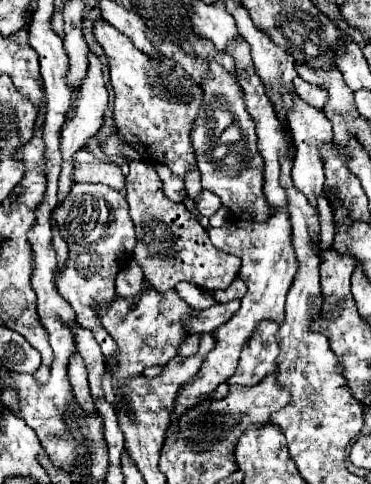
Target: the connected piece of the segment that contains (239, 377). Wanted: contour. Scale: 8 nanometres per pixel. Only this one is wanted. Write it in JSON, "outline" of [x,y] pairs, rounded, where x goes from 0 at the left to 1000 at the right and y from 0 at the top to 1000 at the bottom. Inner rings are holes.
{"outline":[[[722,663],[695,676],[695,688],[674,696],[674,713],[652,721],[636,771],[615,783],[615,795],[690,795],[717,775],[749,762],[749,671]]]}

